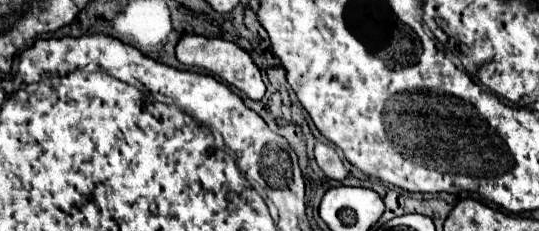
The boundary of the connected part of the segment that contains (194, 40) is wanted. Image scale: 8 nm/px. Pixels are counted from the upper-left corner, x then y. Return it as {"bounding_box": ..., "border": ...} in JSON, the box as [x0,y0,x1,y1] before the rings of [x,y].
{"bounding_box":[176,35,266,101],"border":[[[184,35],[176,45],[176,57],[178,57],[180,63],[184,63],[188,67],[202,67],[202,69],[212,71],[222,81],[226,81],[228,85],[244,91],[254,101],[260,101],[264,97],[266,87],[264,87],[260,69],[254,65],[252,57],[232,41],[210,39],[210,37],[200,37],[200,35]]]}

